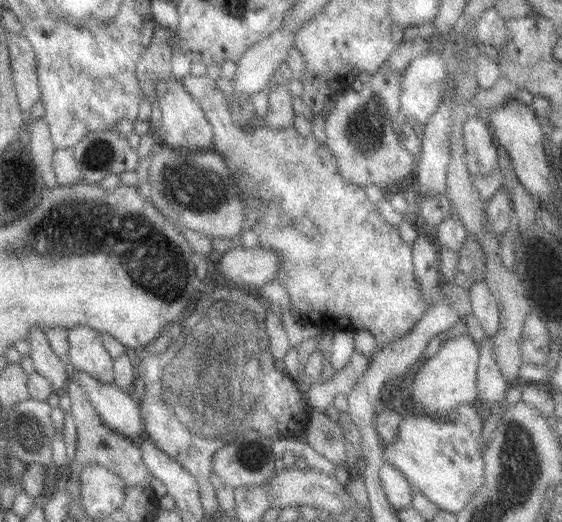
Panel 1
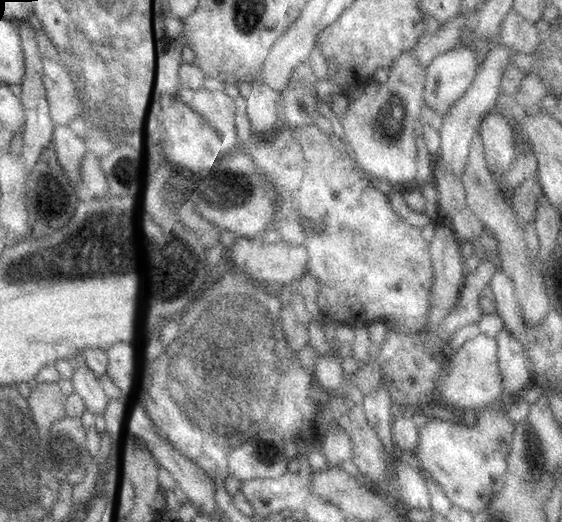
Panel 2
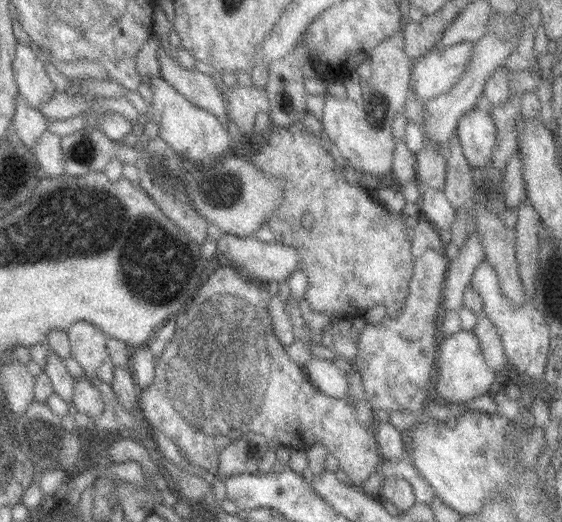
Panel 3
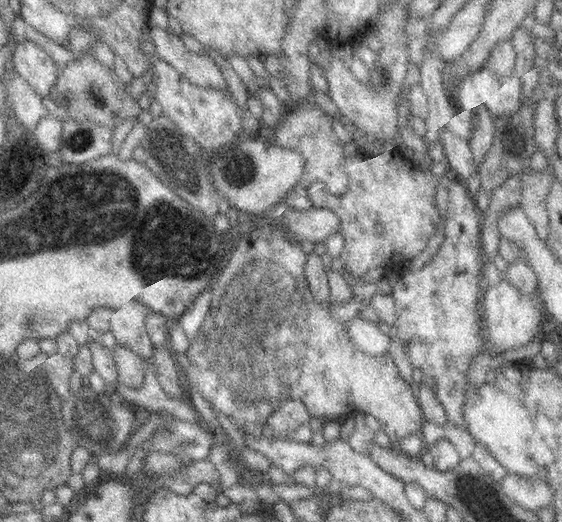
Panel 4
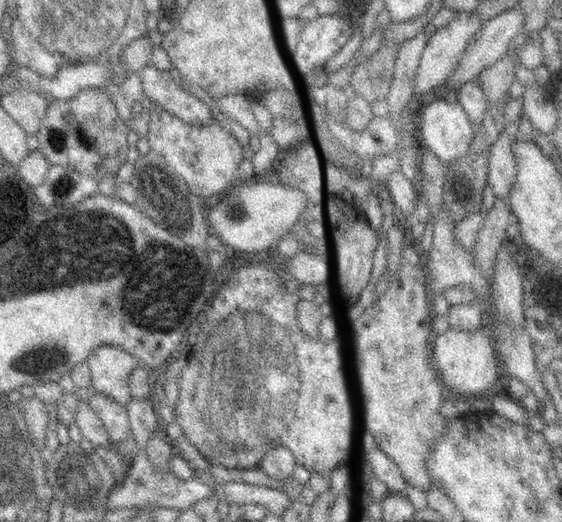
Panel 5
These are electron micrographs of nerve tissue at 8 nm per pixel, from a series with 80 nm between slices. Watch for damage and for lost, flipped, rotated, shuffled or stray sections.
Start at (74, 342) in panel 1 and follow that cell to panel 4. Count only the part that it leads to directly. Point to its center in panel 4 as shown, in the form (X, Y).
(126, 317)

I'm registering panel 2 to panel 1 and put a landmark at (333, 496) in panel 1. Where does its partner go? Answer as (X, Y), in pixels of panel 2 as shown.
(348, 496)

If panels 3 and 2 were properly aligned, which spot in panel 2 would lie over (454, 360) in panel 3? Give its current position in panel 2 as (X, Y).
(473, 361)

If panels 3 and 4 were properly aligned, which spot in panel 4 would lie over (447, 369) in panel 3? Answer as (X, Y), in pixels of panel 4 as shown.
(484, 326)

